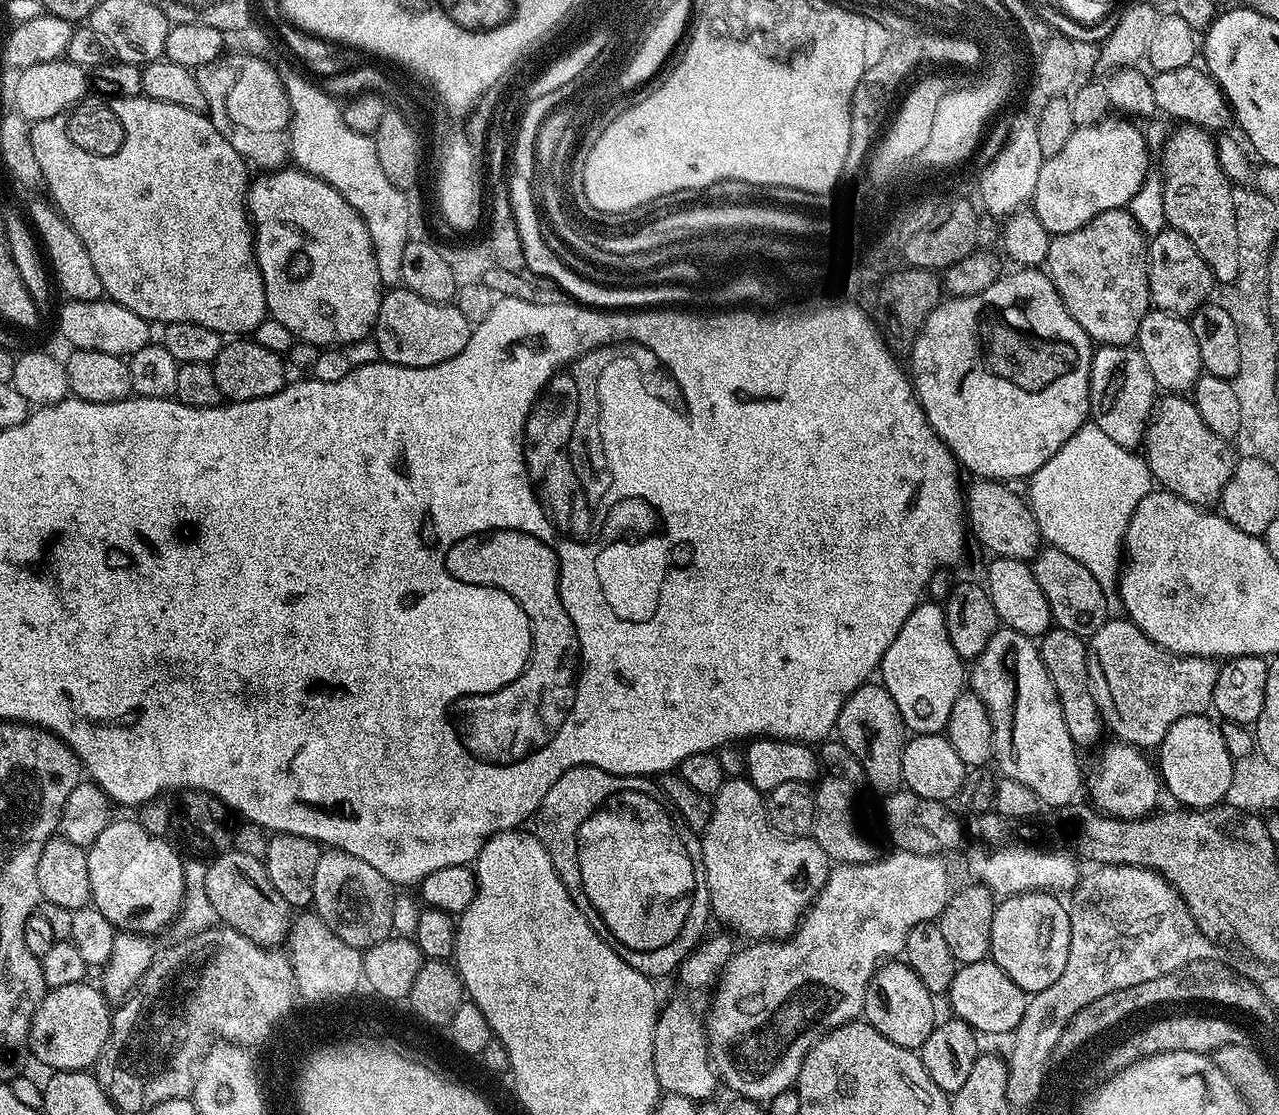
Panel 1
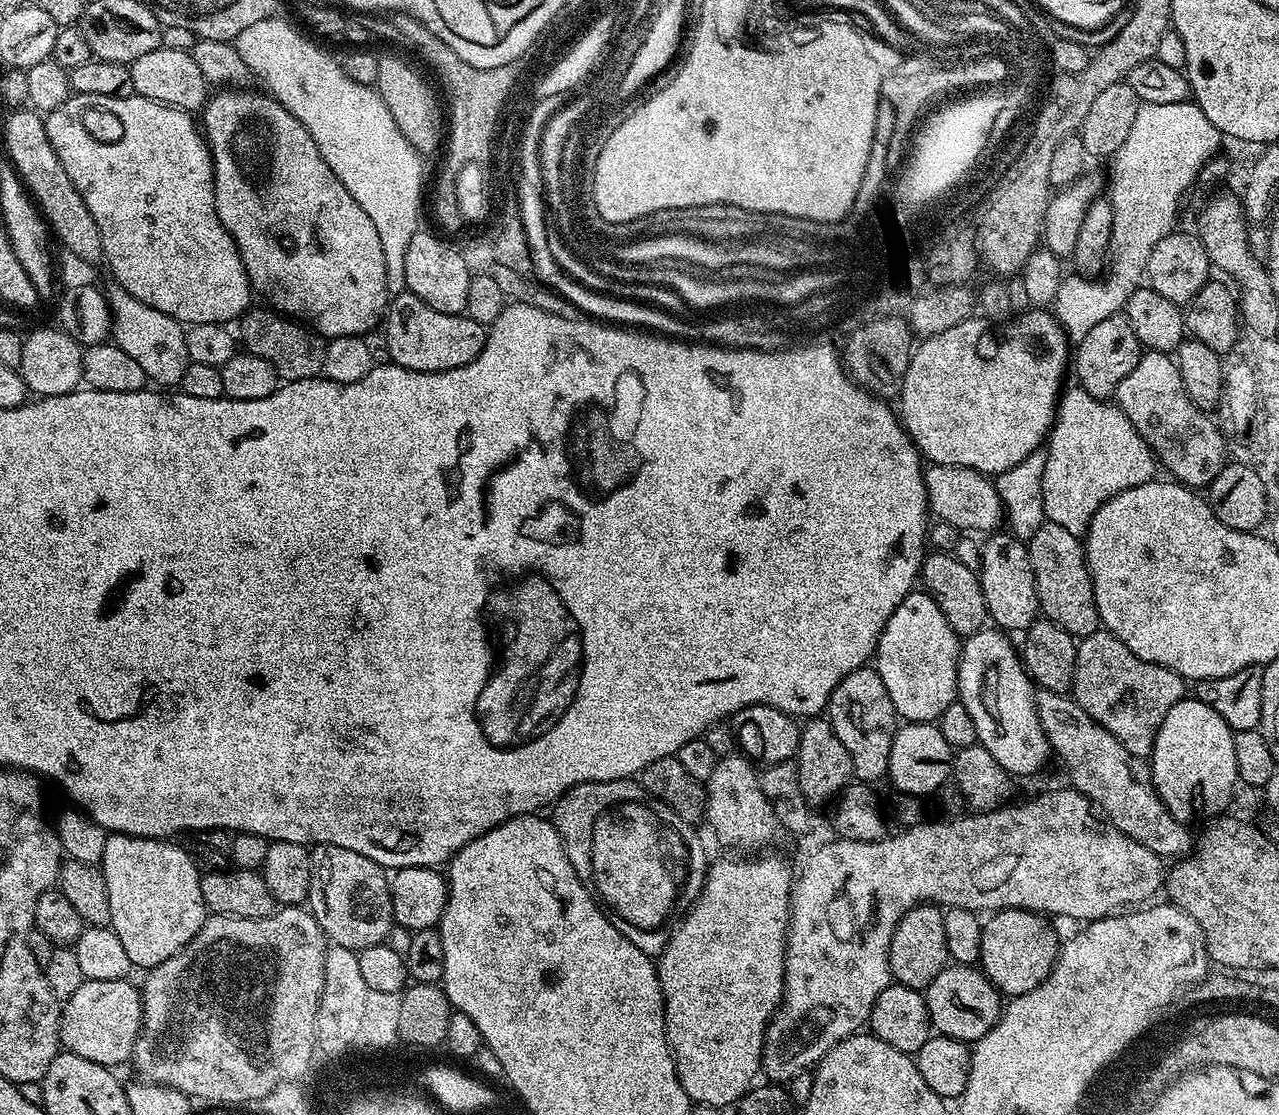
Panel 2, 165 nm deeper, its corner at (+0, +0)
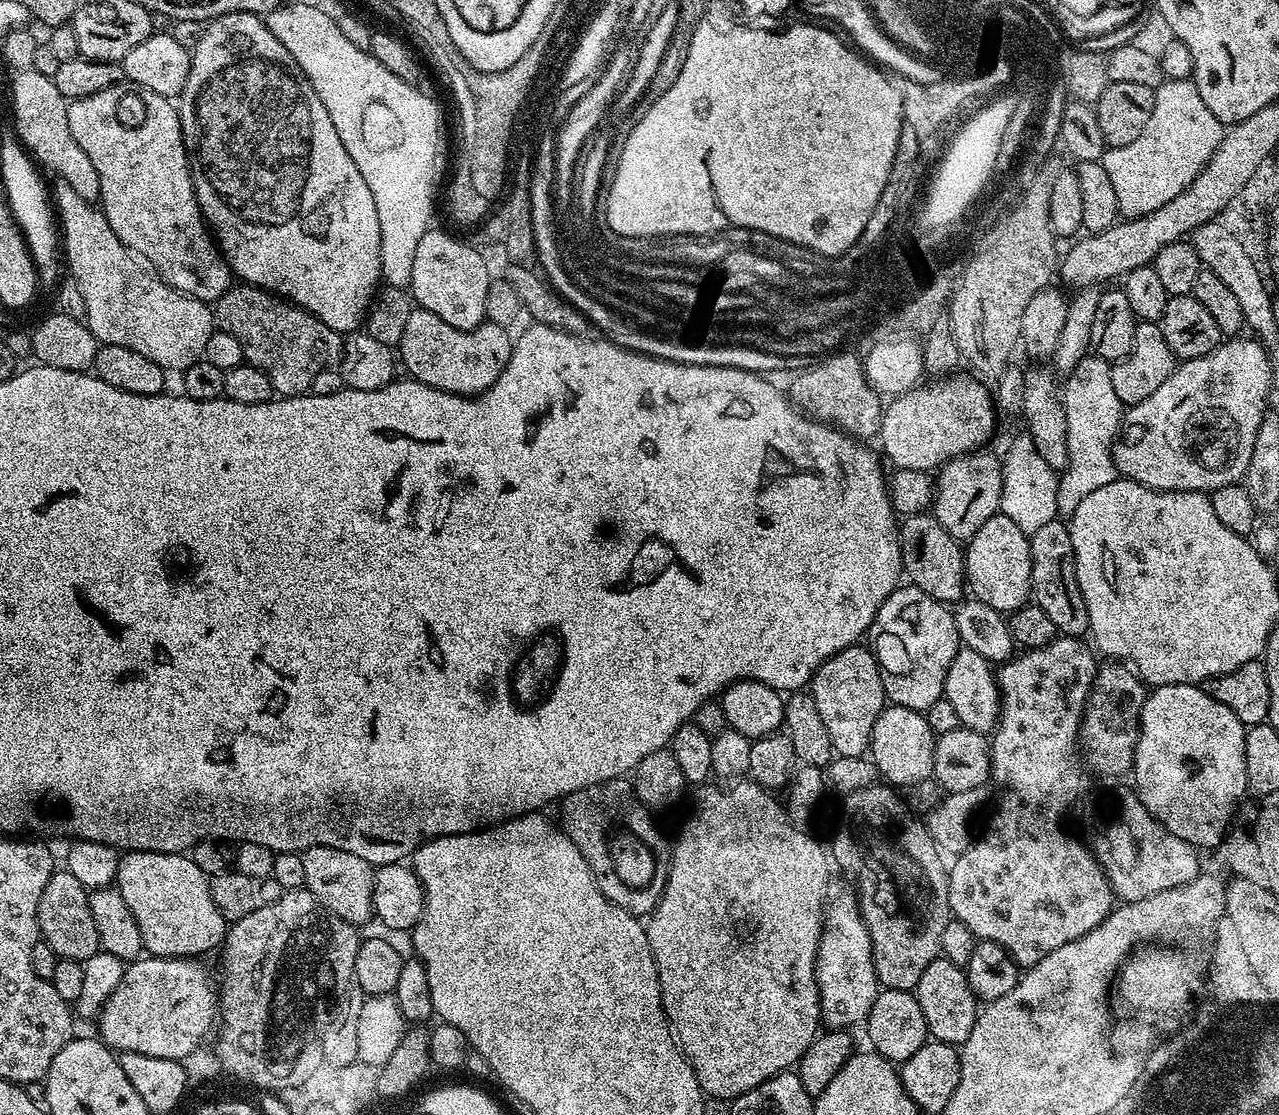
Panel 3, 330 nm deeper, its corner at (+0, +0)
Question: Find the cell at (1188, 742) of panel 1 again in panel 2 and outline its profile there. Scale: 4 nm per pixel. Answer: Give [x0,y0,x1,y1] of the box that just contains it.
[1150,698,1238,826]

